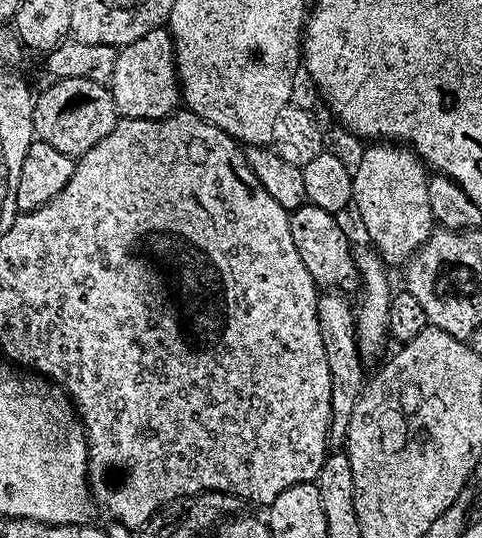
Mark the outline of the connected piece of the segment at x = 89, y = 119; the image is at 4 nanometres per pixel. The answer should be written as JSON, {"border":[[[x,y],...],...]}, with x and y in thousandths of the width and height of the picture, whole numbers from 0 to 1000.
{"border":[[[189,147],[104,149],[104,158],[87,173],[75,175],[68,191],[68,245],[75,260],[106,266],[114,281],[147,294],[170,292],[205,258],[222,258],[243,234],[247,212],[239,199],[234,173],[224,156],[207,158]]]}

